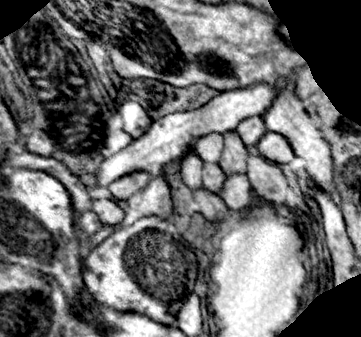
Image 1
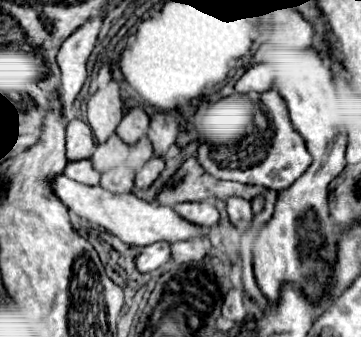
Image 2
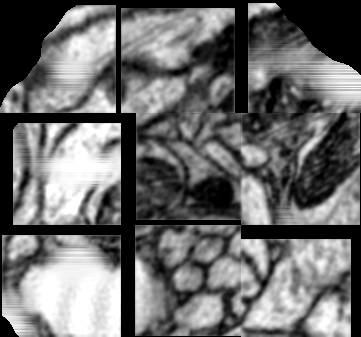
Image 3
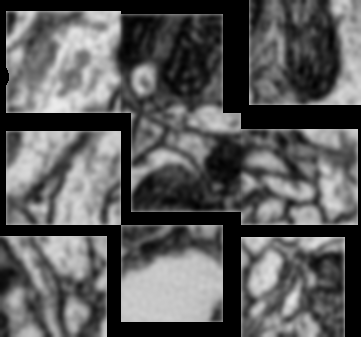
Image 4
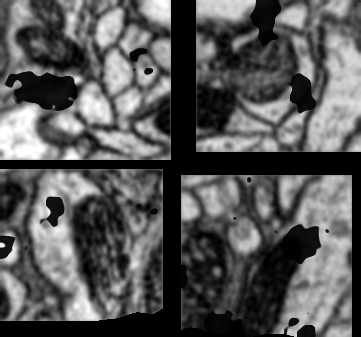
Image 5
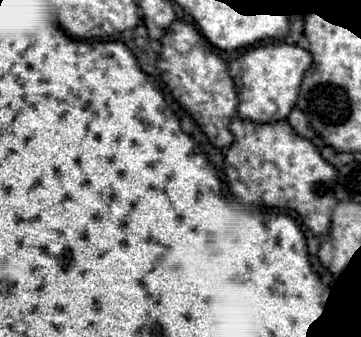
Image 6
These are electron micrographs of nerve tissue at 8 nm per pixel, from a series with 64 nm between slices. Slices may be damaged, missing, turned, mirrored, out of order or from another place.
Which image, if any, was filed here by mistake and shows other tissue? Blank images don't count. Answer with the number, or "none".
6

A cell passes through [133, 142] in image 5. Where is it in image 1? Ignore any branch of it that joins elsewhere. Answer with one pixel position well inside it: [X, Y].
[249, 131]

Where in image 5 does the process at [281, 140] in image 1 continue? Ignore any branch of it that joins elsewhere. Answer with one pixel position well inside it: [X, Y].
[94, 105]

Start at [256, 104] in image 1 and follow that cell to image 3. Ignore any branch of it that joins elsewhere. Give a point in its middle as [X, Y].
[253, 208]

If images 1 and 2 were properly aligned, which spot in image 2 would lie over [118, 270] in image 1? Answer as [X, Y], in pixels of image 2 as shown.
[275, 159]

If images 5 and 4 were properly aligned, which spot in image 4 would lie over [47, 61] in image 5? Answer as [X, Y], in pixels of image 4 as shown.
[331, 255]

